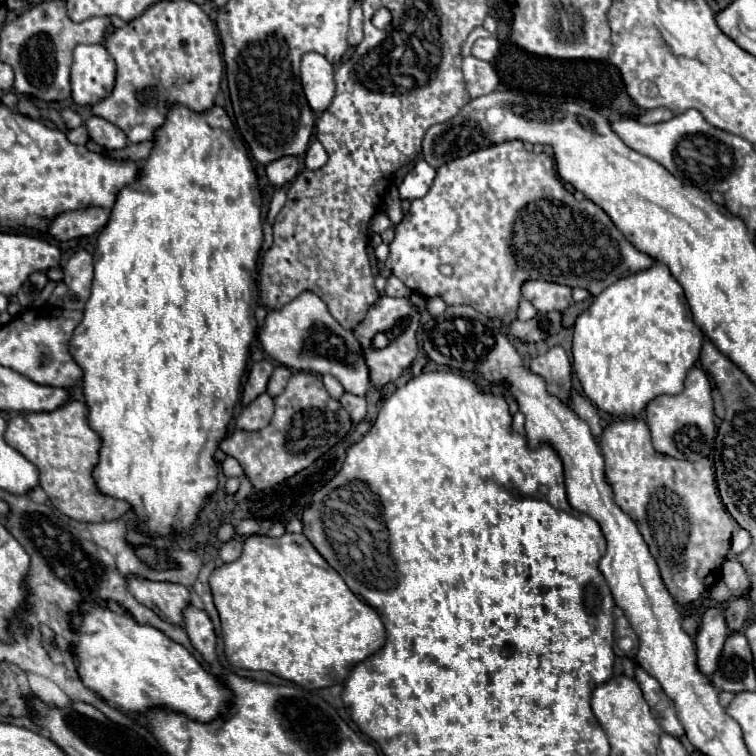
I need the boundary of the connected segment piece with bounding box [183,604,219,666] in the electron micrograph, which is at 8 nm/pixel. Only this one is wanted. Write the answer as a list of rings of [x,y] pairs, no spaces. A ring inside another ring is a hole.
[[[187,604],[183,610],[185,618],[185,632],[191,638],[191,644],[201,650],[205,662],[211,666],[219,666],[217,656],[215,656],[215,630],[209,614],[201,608],[195,608],[193,604]]]

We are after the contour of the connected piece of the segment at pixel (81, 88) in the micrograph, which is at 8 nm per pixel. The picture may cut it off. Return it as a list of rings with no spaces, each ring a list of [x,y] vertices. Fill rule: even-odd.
[[[79,44],[73,50],[71,94],[81,106],[97,104],[115,86],[115,60],[103,44]]]

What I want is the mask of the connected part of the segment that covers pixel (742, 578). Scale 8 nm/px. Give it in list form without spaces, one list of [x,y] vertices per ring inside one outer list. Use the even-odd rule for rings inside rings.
[[[725,560],[721,568],[721,576],[735,598],[741,598],[749,592],[749,576],[737,560]]]

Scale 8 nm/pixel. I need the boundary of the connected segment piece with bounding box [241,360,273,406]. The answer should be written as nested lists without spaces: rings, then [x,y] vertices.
[[[267,360],[255,362],[255,364],[251,366],[249,376],[247,376],[247,384],[245,384],[243,396],[241,396],[241,404],[243,404],[243,406],[251,404],[259,394],[265,392],[271,372],[273,372],[273,366],[271,366],[271,362],[267,362]]]

